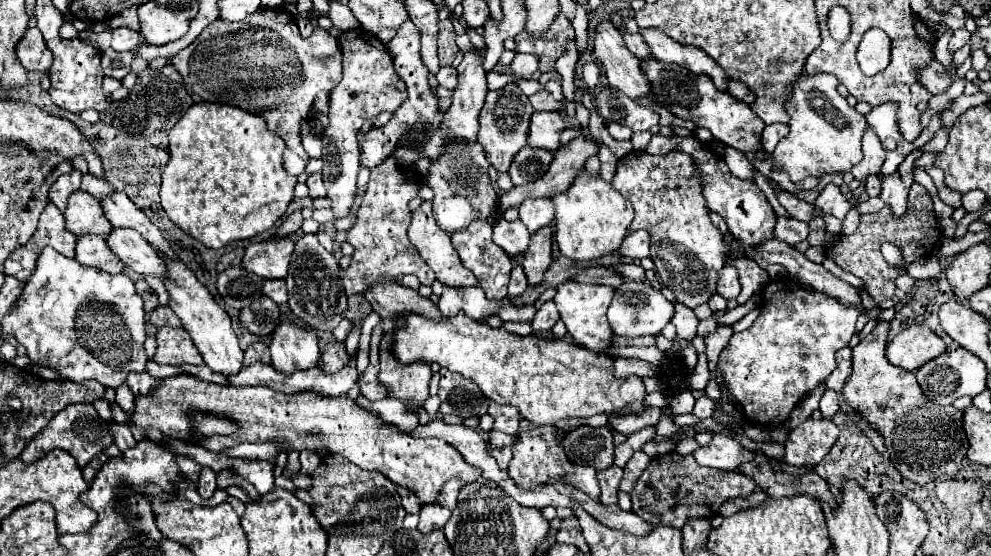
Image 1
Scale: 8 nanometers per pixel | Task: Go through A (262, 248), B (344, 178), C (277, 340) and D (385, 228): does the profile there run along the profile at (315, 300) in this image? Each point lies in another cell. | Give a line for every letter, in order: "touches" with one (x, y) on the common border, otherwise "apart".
A: touches (290, 260)
B: apart
C: touches (312, 328)
D: touches (341, 283)

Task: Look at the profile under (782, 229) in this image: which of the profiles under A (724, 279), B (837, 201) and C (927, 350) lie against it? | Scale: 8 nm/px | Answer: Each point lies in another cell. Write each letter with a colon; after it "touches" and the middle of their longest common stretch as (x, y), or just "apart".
A: apart
B: apart
C: apart

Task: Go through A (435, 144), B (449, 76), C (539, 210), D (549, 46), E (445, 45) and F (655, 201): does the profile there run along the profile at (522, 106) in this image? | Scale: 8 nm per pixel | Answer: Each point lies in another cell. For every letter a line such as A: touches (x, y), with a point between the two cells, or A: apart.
A: touches (478, 116)
B: apart
C: apart
D: apart
E: apart
F: apart

